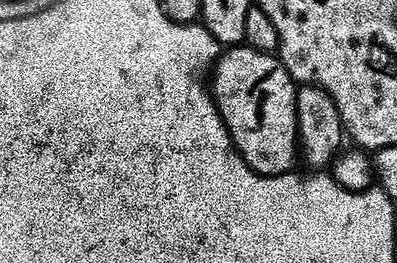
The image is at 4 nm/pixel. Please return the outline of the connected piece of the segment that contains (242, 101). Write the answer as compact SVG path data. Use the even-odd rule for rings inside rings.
M234 46L230 52L217 61L216 71L213 73L212 95L218 106L218 112L234 139L234 146L242 155L242 161L249 166L250 171L259 176L284 176L295 171L294 159L300 156L298 142L298 115L296 114L296 98L298 88L290 77L290 72L277 55L269 52L256 52L249 46Z

